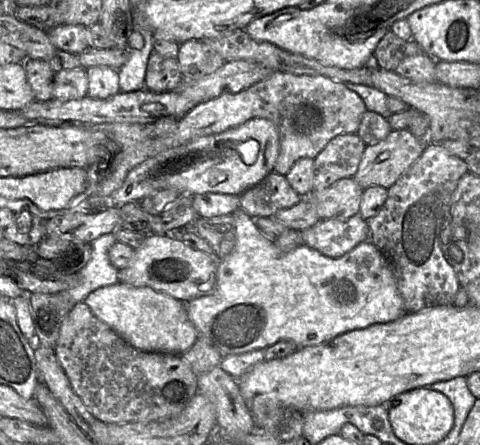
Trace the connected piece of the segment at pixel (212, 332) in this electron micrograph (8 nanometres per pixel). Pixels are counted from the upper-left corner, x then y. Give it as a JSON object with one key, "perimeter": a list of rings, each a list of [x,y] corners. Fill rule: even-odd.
{"perimeter":[[[243,209],[235,210],[232,216],[235,223],[236,245],[227,257],[217,261],[215,289],[205,296],[185,302],[188,317],[196,327],[198,337],[206,339],[219,351],[222,357],[244,354],[253,350],[264,350],[279,341],[290,341],[297,348],[316,346],[353,330],[364,329],[373,324],[395,321],[406,313],[403,299],[397,288],[393,269],[386,256],[372,242],[361,242],[348,253],[336,258],[328,257],[305,244],[296,247],[290,252],[283,253],[258,230],[254,219],[251,218],[252,216],[246,214]]]}

